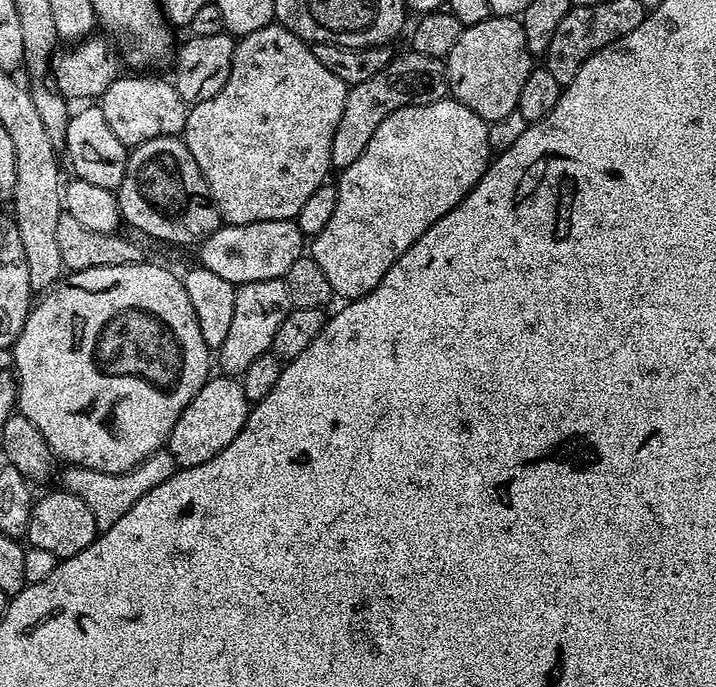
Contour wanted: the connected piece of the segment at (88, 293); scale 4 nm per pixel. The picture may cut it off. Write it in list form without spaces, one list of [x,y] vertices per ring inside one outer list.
[[[151,262],[68,272],[33,303],[20,336],[10,349],[10,355],[13,364],[11,367],[16,378],[16,403],[19,415],[25,416],[27,420],[34,422],[34,426],[38,426],[38,434],[42,434],[57,461],[65,460],[63,463],[68,466],[103,472],[130,470],[141,464],[150,454],[165,447],[174,430],[174,422],[178,422],[182,410],[190,406],[194,394],[198,394],[198,390],[202,390],[202,386],[210,379],[210,371],[208,372],[210,350],[206,342],[202,342],[202,330],[198,330],[198,318],[194,318],[194,306],[190,306],[190,298],[186,298],[183,279],[179,275],[175,276],[170,269],[159,268]]]

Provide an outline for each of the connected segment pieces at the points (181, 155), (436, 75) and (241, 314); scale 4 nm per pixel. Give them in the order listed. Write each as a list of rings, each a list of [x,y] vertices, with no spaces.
[[[174,136],[154,138],[131,149],[118,199],[125,225],[168,244],[195,245],[222,227],[220,211],[198,170],[198,162],[194,162],[194,154],[190,154],[183,139]]]
[[[405,50],[401,56],[400,53],[393,55],[392,61],[378,70],[374,78],[349,87],[342,119],[338,121],[338,130],[334,130],[334,142],[330,142],[332,168],[343,170],[350,166],[350,162],[355,162],[362,150],[366,150],[370,138],[374,138],[374,130],[378,130],[394,110],[402,110],[411,104],[438,102],[448,95],[448,73],[443,59],[411,50]]]
[[[283,279],[259,280],[239,285],[234,298],[234,314],[230,321],[230,330],[226,333],[226,342],[218,350],[220,356],[219,371],[233,378],[243,377],[244,372],[262,354],[272,350],[274,334],[278,334],[278,326],[286,322],[286,314],[293,309],[290,294]]]

